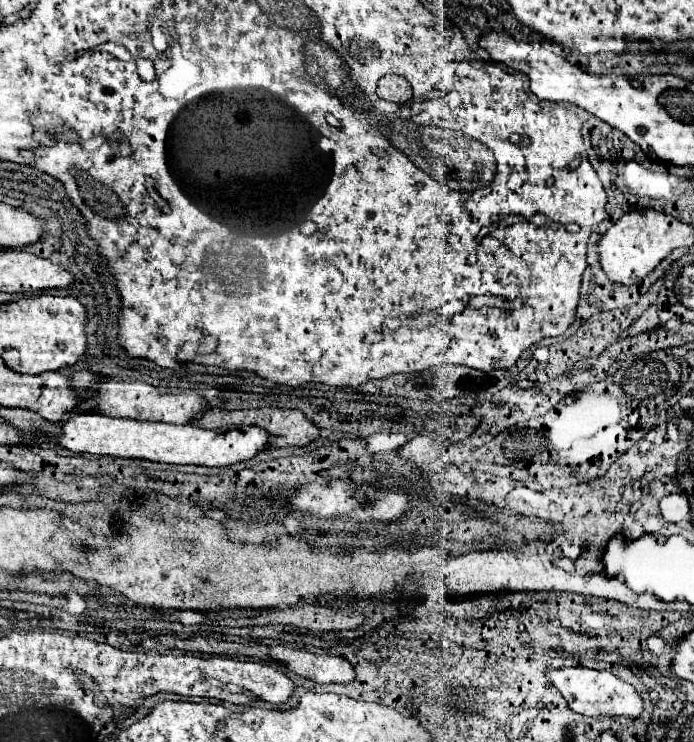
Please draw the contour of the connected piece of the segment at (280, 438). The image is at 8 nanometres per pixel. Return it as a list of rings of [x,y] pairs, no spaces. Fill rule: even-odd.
[[[262,407],[262,409],[248,409],[248,411],[224,411],[224,409],[210,409],[204,413],[202,419],[192,421],[198,427],[206,427],[206,429],[214,429],[214,427],[224,427],[224,425],[258,425],[262,429],[266,429],[272,437],[270,437],[270,445],[272,447],[306,447],[308,443],[316,441],[320,437],[320,427],[314,425],[310,419],[306,419],[306,415],[300,409],[278,409],[278,407]]]

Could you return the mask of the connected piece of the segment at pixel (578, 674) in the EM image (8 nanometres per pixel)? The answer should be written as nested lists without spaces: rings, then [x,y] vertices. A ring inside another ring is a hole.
[[[574,667],[574,669],[558,669],[546,673],[552,681],[552,685],[564,695],[568,701],[568,707],[574,713],[586,715],[586,717],[640,717],[644,711],[644,699],[634,689],[634,685],[622,681],[612,671],[594,671],[586,667]]]

